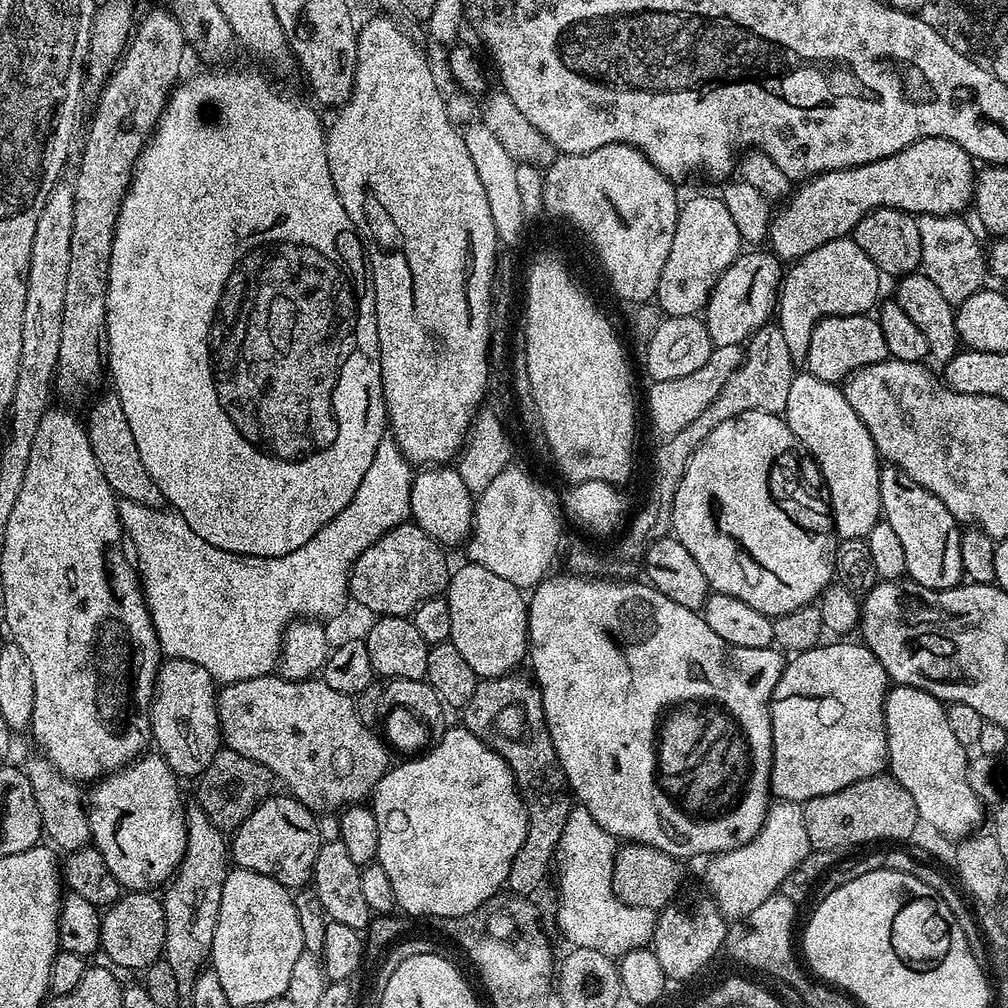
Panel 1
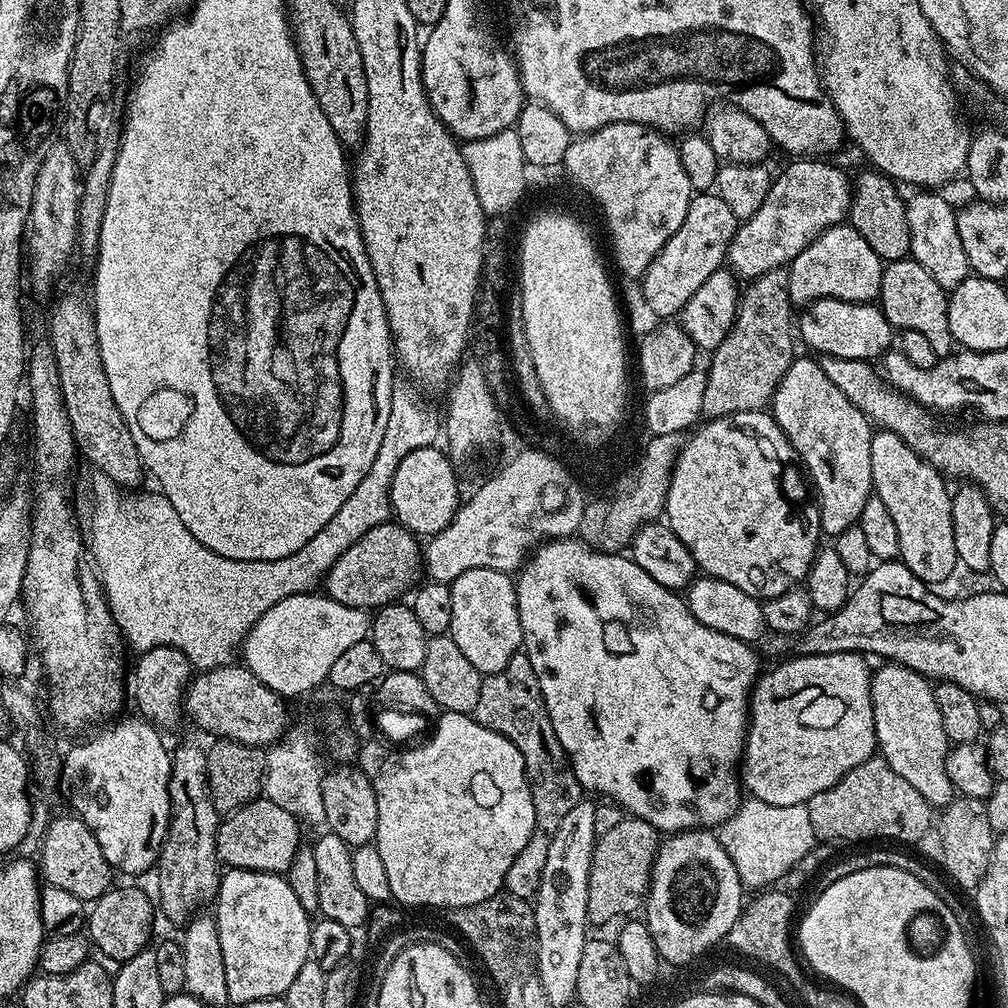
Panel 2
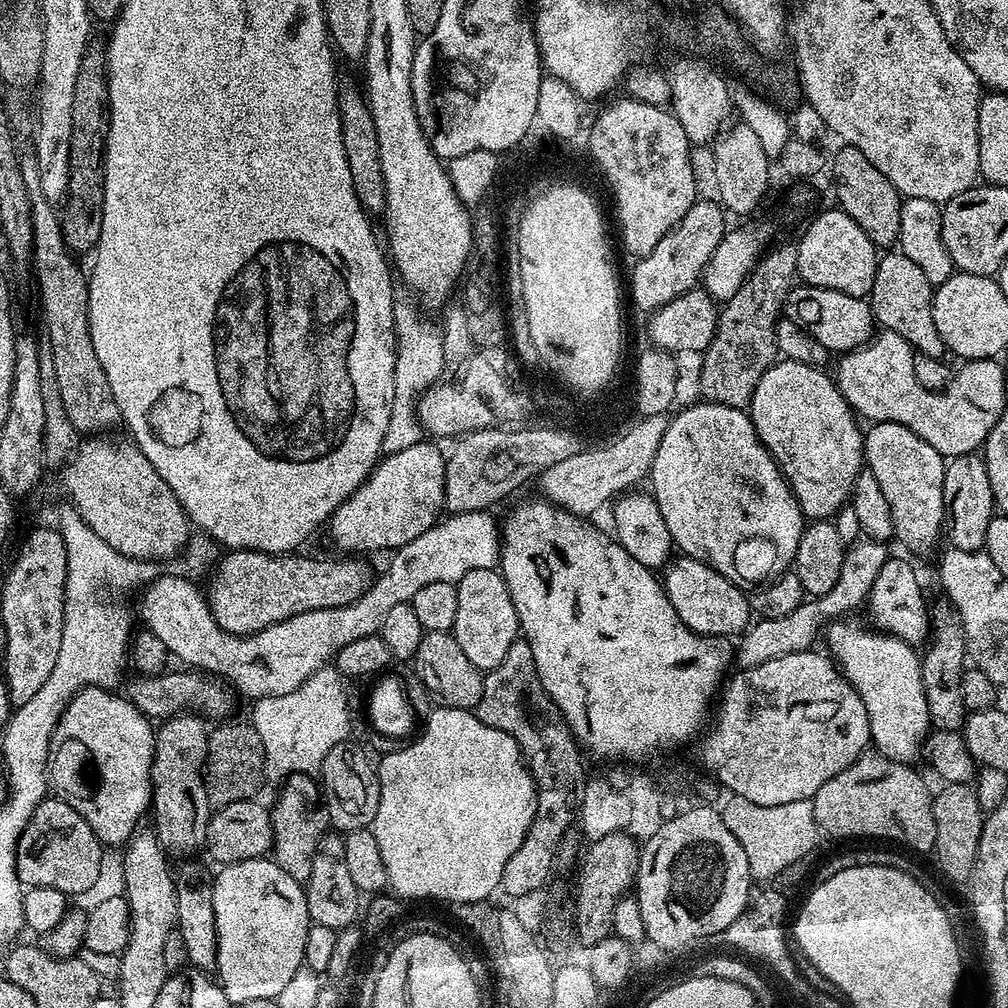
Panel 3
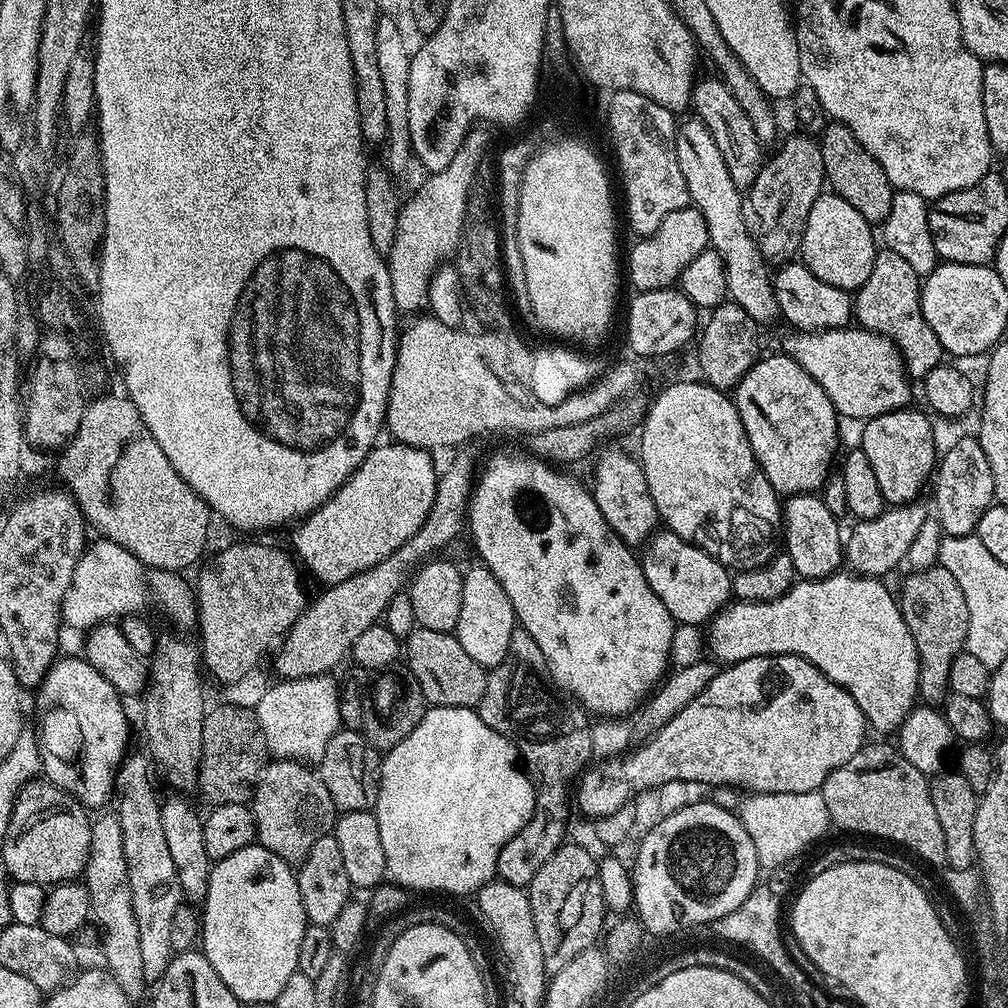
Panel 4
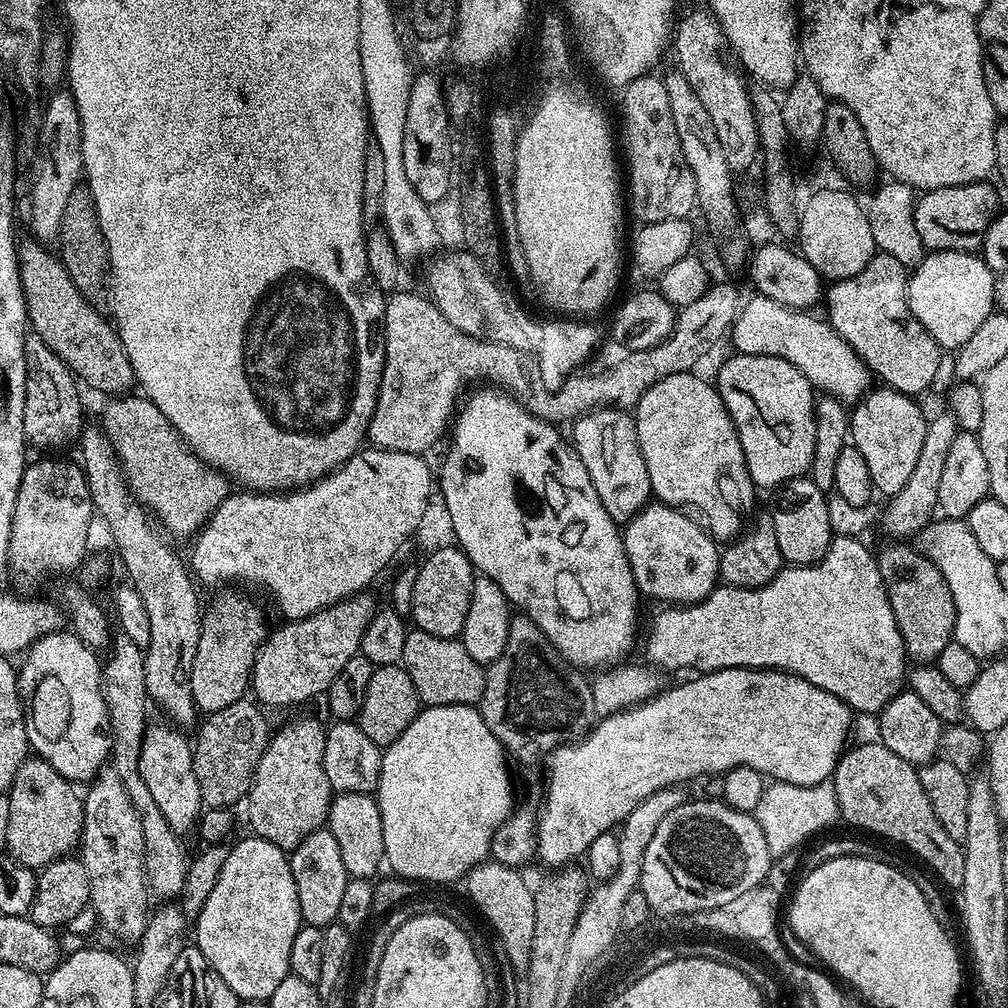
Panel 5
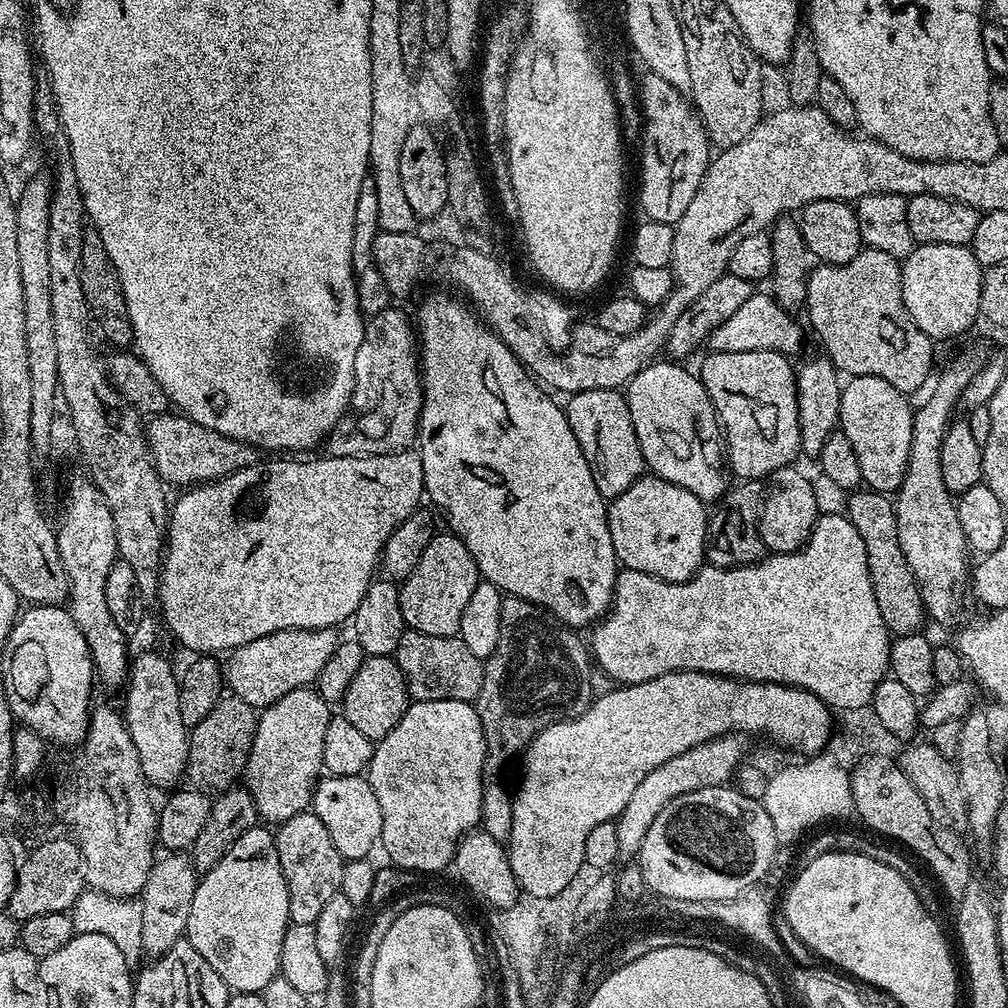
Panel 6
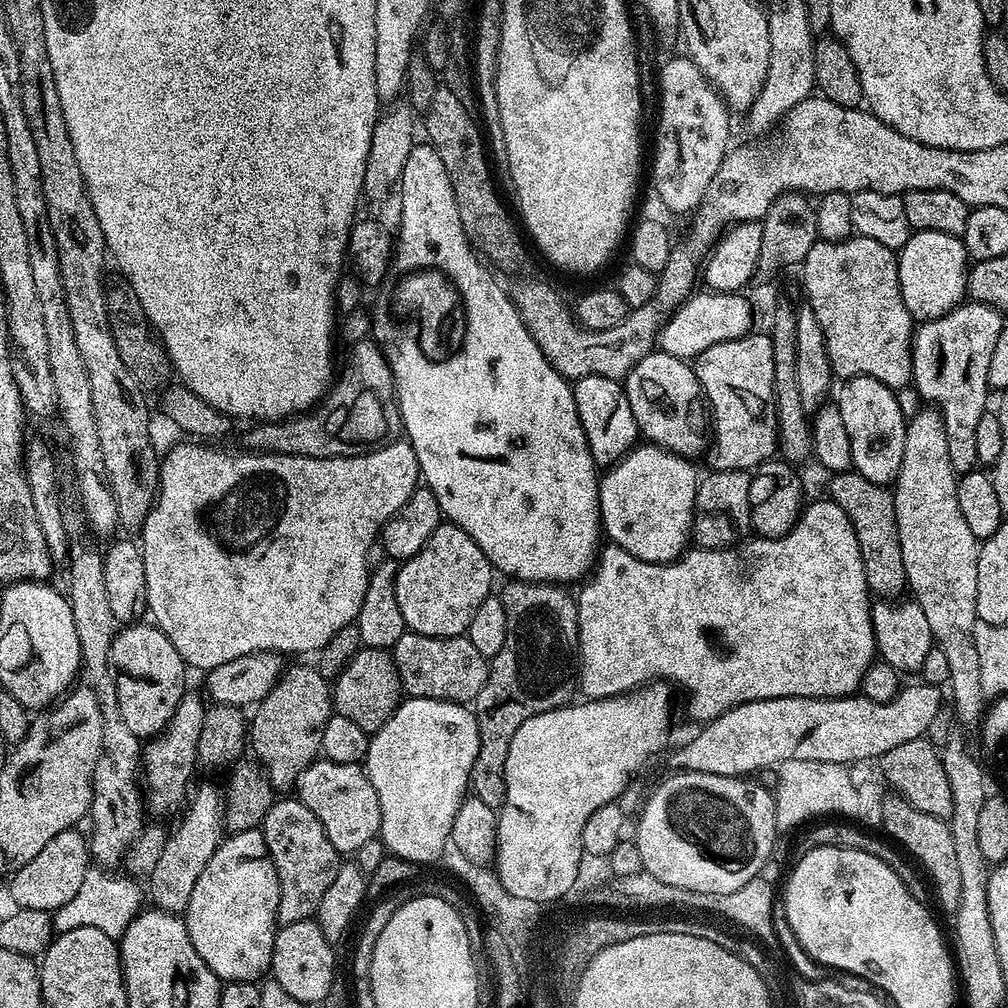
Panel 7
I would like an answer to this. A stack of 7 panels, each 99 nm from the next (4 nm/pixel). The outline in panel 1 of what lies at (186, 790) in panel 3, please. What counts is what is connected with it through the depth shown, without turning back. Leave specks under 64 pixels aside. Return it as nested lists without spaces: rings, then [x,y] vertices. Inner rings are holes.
[[[199,806],[189,807],[184,821],[188,831],[184,857],[162,892],[166,914],[163,959],[168,961],[178,977],[181,997],[188,998],[191,997],[196,975],[209,963],[212,954],[218,910],[222,906],[222,886],[230,871],[230,844],[225,833],[210,822],[206,810]]]

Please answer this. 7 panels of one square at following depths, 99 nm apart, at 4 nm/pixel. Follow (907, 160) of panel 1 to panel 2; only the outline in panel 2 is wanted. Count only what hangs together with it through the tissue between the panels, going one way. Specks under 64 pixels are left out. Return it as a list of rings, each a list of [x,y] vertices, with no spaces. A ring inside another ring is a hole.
[[[796,158],[788,162],[792,164],[786,165],[780,176],[778,172],[766,194],[766,202],[762,202],[762,206],[754,210],[750,219],[737,227],[728,247],[726,264],[737,277],[745,276],[745,281],[751,282],[770,270],[784,268],[791,264],[794,258],[798,258],[798,254],[802,254],[802,250],[806,250],[806,246],[810,246],[810,242],[817,240],[826,229],[848,220],[848,212],[852,209],[853,181],[850,176],[848,180],[842,169],[835,168],[834,165],[827,164],[828,162],[824,158]]]

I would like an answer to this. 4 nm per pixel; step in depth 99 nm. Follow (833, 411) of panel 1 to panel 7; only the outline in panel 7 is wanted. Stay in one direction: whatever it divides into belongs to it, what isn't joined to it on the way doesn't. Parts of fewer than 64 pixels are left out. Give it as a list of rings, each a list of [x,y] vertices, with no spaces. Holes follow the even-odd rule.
[[[749,334],[710,346],[710,350],[695,357],[694,367],[710,409],[710,451],[707,456],[711,467],[717,472],[755,470],[773,459],[778,452],[778,441],[771,335]]]

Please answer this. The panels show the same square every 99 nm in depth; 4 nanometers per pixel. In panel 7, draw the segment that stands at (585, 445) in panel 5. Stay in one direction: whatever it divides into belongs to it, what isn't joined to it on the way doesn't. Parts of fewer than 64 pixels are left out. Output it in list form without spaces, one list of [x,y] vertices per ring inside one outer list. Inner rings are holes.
[[[587,376],[572,384],[572,393],[578,406],[578,418],[582,422],[586,442],[590,446],[590,454],[597,469],[607,470],[636,447],[640,436],[640,428],[634,422],[634,410],[630,410],[624,385],[621,381],[610,378]]]

